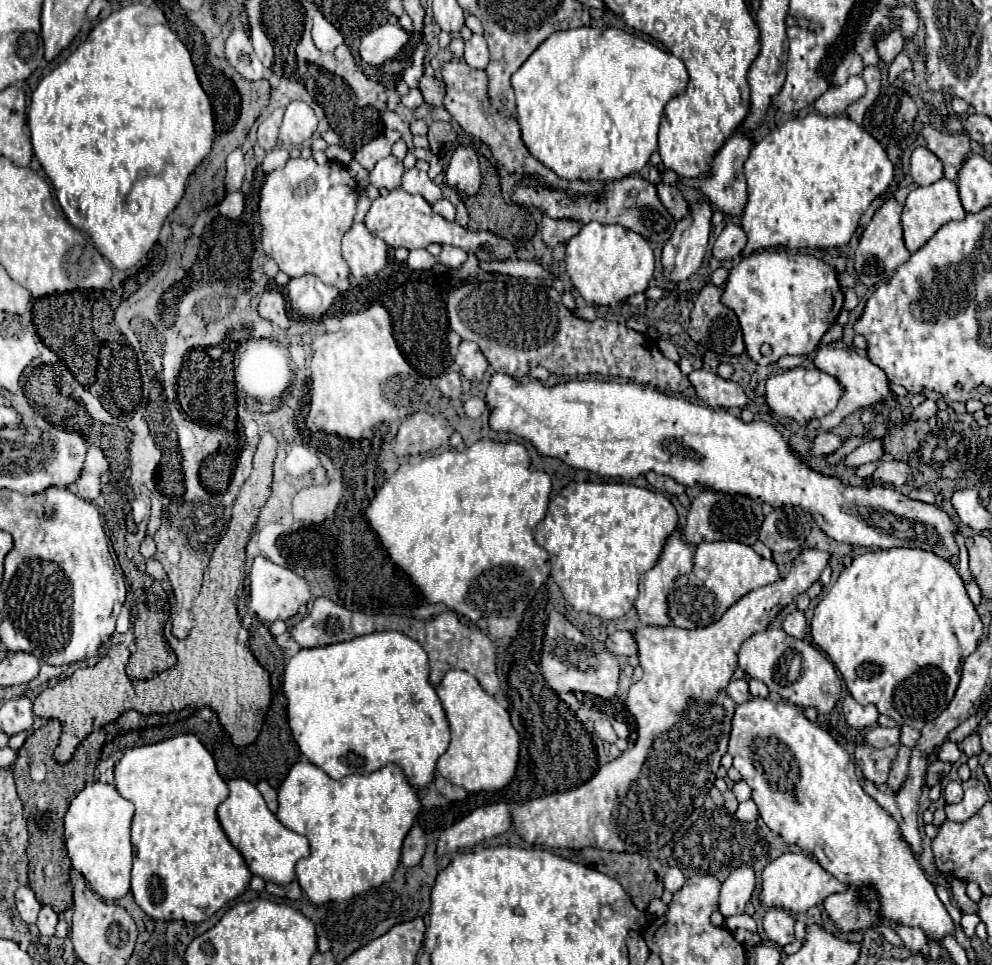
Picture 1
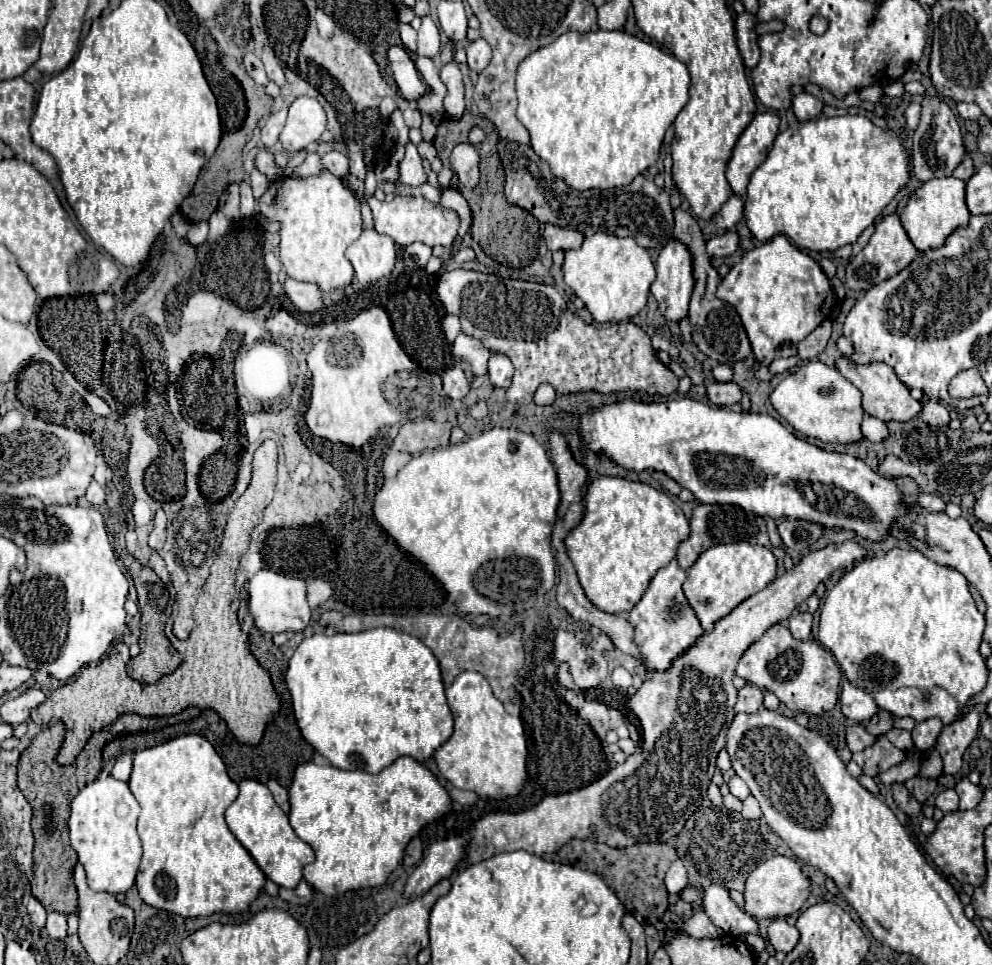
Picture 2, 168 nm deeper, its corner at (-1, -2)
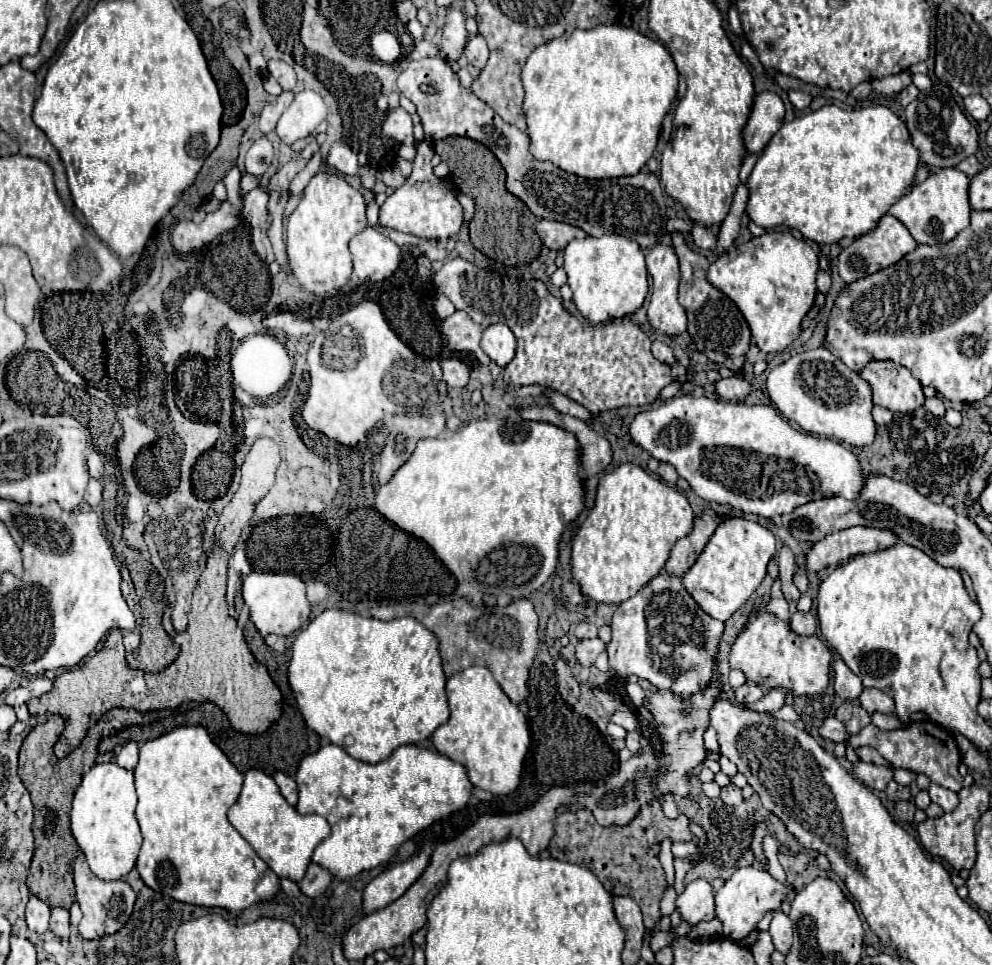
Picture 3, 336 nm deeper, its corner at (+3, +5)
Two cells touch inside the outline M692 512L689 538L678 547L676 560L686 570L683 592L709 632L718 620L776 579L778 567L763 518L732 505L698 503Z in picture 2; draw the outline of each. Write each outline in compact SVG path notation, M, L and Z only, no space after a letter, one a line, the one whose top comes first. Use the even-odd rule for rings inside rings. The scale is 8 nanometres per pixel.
M698 503L692 512L689 538L681 542L676 553L676 560L683 570L687 571L691 568L705 550L717 544L750 542L772 549L766 523L763 518L756 516L756 514L750 514L750 512L746 512L737 506L701 503Z
M750 542L717 544L705 550L686 571L682 589L703 629L709 632L718 620L776 579L777 568L776 557L770 548Z

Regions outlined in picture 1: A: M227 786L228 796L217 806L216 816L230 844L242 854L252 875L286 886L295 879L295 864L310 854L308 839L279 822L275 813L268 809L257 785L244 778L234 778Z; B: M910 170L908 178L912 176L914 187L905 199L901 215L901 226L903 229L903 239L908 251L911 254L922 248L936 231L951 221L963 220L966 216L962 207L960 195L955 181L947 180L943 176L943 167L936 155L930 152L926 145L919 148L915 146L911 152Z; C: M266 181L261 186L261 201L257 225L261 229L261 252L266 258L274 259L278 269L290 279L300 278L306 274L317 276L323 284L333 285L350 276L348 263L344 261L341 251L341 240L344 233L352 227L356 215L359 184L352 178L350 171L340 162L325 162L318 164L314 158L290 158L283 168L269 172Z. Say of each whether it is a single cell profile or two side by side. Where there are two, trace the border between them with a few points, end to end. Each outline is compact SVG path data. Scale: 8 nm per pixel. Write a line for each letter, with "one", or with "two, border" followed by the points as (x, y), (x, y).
A: one
B: two, border (943, 178), (927, 185), (914, 186)
C: one

